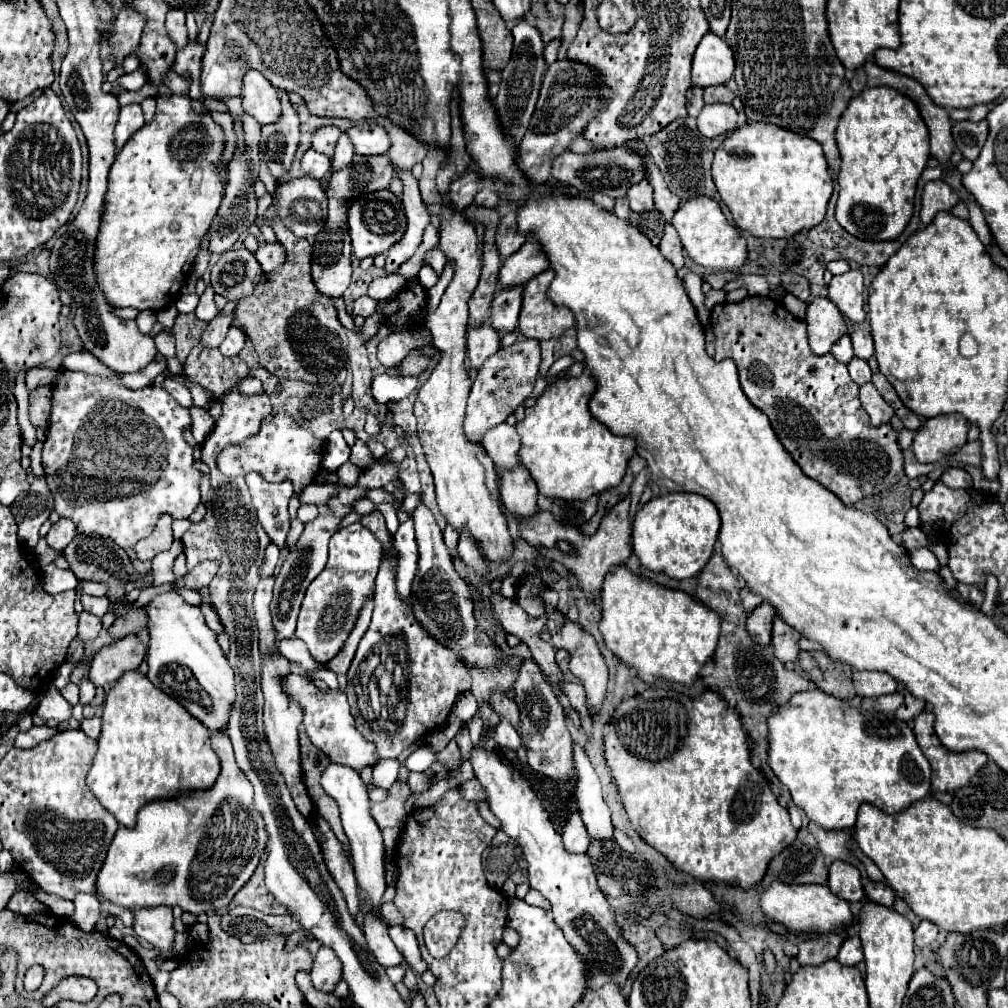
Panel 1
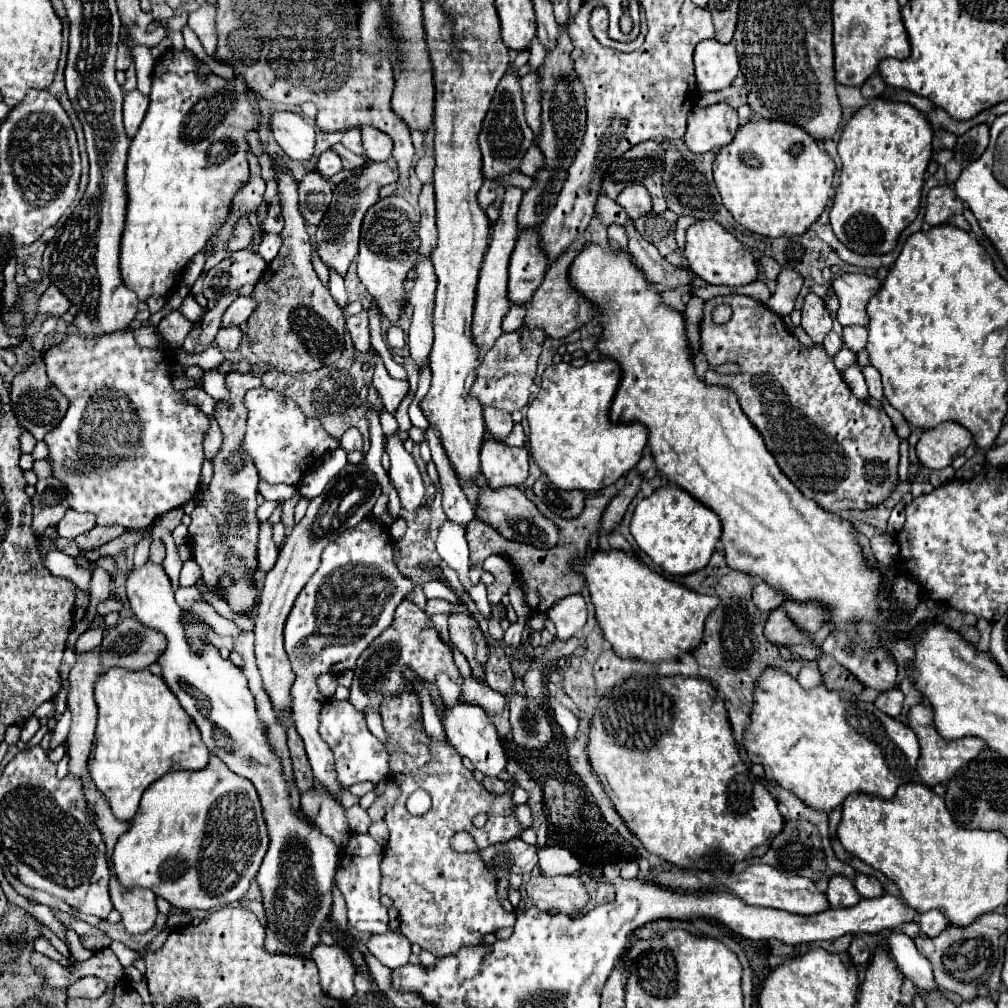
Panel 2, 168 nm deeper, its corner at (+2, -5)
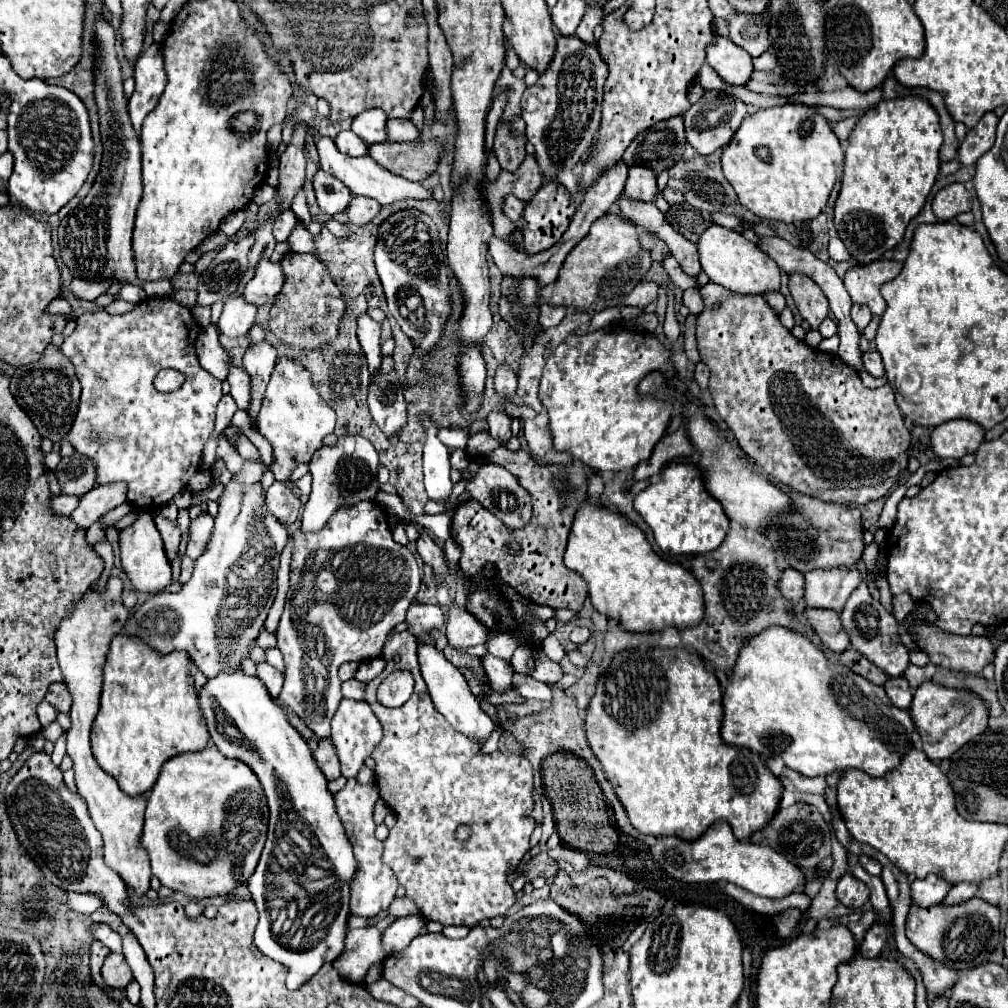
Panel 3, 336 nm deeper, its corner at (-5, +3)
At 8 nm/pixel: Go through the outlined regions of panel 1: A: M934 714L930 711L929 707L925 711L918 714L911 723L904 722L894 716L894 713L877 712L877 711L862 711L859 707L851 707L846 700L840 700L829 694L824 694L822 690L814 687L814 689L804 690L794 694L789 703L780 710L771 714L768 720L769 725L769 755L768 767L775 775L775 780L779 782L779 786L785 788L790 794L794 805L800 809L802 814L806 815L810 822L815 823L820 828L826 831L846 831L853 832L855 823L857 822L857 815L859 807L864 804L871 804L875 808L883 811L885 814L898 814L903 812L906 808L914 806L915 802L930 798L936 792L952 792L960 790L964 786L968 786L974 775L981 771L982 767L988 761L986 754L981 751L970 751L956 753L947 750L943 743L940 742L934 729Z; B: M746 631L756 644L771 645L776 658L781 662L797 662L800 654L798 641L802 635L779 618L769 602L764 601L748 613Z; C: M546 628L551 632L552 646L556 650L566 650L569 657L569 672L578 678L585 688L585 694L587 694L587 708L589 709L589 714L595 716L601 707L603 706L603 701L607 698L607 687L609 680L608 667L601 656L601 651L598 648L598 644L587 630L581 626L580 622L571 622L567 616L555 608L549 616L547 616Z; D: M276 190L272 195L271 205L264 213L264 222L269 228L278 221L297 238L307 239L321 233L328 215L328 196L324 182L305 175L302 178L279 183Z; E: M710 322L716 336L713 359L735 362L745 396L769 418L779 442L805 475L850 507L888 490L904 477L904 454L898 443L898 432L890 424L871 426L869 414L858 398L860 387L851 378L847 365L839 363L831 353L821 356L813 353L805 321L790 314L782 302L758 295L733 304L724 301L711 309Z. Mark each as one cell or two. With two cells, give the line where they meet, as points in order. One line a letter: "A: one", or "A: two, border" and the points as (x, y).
A: two, border (911, 723), (910, 726), (915, 741), (930, 767), (930, 784), (933, 792)
B: two, border (775, 614), (771, 620), (770, 644)
C: one
D: one
E: one

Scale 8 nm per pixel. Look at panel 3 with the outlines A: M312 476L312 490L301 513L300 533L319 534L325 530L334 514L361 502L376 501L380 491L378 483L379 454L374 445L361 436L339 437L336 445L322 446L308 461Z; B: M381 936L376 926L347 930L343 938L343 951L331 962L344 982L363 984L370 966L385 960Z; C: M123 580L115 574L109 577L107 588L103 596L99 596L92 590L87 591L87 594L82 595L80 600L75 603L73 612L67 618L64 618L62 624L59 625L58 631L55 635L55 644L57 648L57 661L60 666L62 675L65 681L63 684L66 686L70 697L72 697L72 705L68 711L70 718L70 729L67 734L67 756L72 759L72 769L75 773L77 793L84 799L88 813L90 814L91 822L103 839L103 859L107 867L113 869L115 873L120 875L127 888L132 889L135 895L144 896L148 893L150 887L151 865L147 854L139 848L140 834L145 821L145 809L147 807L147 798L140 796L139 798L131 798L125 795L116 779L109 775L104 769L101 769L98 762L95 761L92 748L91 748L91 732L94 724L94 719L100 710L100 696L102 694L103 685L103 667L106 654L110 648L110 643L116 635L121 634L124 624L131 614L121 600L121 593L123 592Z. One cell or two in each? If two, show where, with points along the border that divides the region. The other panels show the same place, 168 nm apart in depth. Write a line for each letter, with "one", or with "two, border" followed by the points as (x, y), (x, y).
A: one
B: one
C: one

